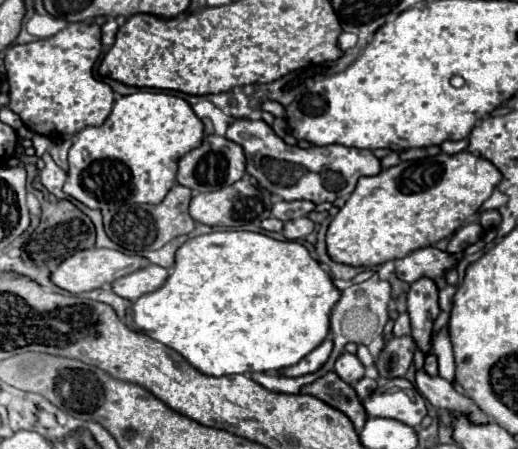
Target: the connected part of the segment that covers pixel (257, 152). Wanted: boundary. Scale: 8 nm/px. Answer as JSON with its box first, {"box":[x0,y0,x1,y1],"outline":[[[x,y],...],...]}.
{"box":[226,118,382,204],"outline":[[[238,118],[228,126],[226,138],[244,148],[248,174],[252,174],[260,186],[284,200],[310,200],[314,204],[334,202],[340,196],[348,196],[356,188],[358,178],[382,172],[380,160],[370,150],[346,146],[288,146],[264,120]]]}

